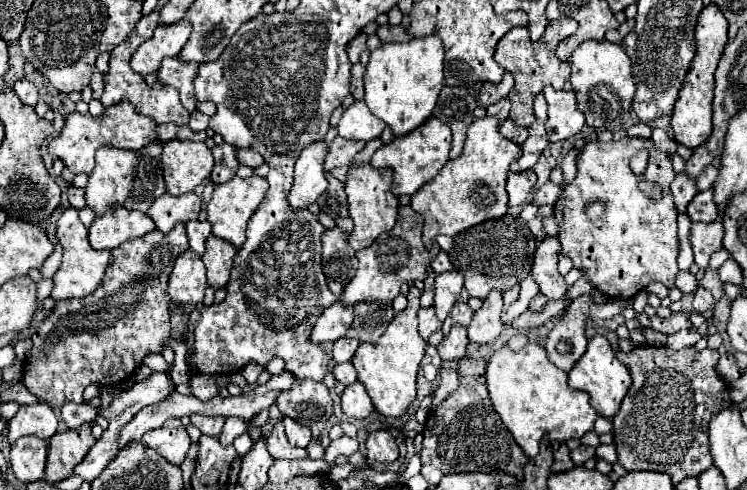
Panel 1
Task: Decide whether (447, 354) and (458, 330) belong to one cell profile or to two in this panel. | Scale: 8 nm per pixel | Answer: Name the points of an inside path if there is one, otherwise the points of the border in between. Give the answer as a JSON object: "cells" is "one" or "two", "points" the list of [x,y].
{"cells":"one","points":[[449,342]]}

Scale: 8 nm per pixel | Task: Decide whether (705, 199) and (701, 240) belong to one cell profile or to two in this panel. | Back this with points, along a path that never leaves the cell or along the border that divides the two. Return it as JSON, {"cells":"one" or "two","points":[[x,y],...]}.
{"cells":"two","points":[[693,222],[712,223],[712,221],[721,220]]}

